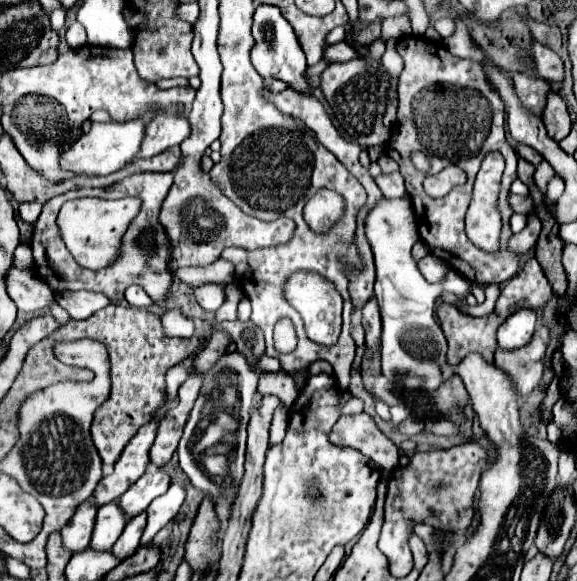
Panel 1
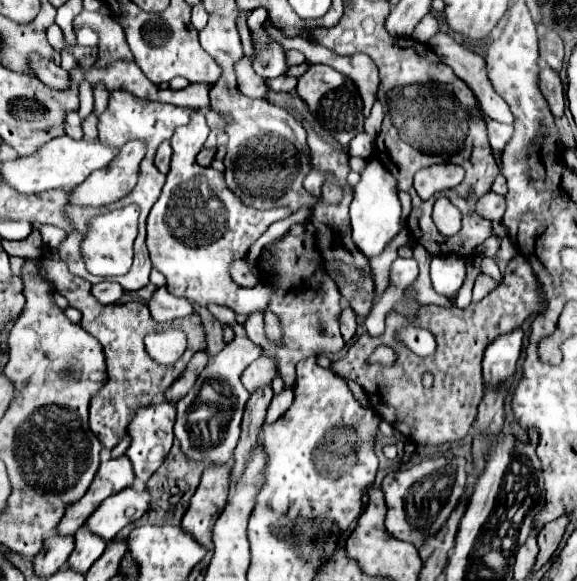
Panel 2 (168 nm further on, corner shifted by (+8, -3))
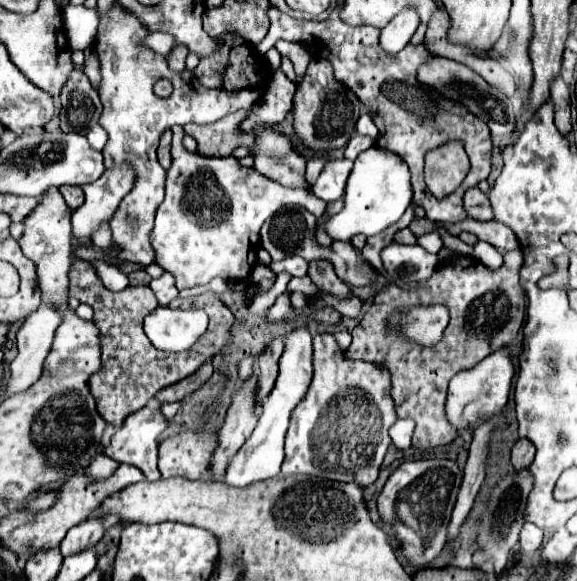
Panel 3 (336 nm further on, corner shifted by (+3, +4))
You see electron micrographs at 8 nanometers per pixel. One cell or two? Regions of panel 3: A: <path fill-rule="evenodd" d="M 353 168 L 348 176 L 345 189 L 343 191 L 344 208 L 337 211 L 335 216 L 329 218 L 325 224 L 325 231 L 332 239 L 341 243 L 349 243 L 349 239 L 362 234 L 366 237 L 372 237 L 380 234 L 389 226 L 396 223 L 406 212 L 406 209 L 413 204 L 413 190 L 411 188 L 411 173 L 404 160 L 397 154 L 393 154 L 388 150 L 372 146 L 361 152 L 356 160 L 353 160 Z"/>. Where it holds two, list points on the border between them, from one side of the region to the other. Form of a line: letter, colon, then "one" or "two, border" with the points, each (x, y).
A: one

